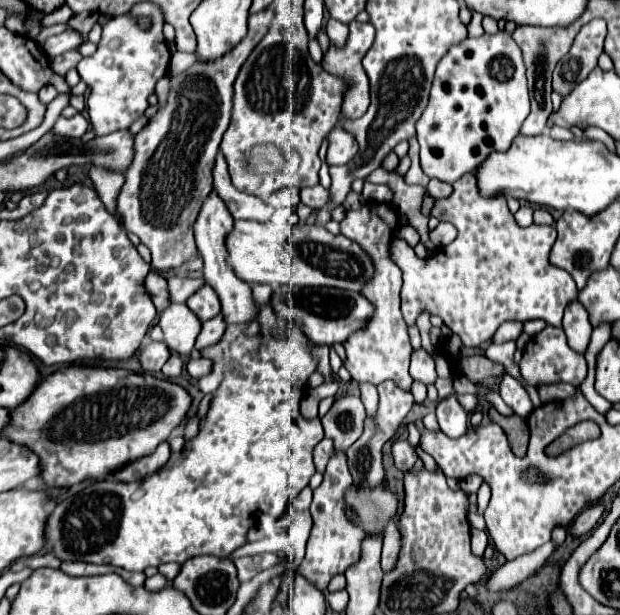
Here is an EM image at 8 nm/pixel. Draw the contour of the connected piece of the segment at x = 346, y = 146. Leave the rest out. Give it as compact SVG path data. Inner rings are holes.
M334 127L330 133L330 147L328 147L328 155L326 155L326 163L330 167L334 165L346 165L348 161L354 159L354 155L358 153L358 143L356 139L342 131L340 127Z

